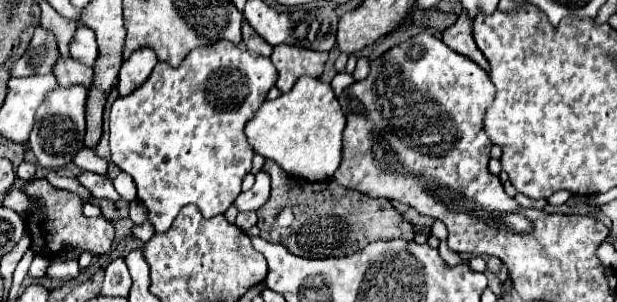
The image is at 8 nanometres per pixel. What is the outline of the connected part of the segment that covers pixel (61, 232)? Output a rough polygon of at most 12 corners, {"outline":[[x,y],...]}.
{"outline":[[47,179],[23,189],[43,203],[27,219],[31,247],[55,255],[65,247],[103,255],[113,223],[81,213],[75,193]]}

